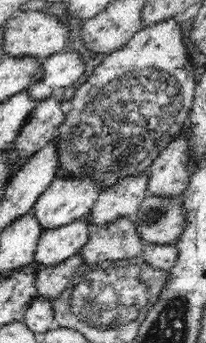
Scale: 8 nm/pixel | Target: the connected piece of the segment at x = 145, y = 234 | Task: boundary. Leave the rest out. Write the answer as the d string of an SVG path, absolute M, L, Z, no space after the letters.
M183 193L174 196L149 194L133 215L137 232L149 243L175 243L189 223Z

